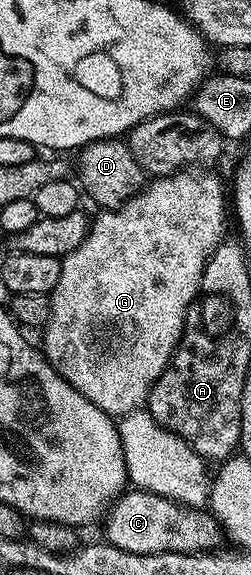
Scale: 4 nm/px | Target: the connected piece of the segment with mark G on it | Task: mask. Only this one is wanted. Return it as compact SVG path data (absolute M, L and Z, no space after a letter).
M179 171L171 173L169 177L155 176L141 193L131 197L121 209L99 212L99 217L95 216L91 220L90 230L84 243L80 243L80 247L76 247L76 251L72 251L67 257L61 258L60 280L56 282L56 287L48 295L50 298L50 318L41 334L41 336L43 335L41 348L52 368L68 384L76 387L76 391L80 391L80 395L84 395L92 403L96 403L96 407L100 407L115 419L121 419L134 409L143 408L147 404L150 388L166 370L166 364L170 362L175 347L182 339L182 330L186 328L186 313L193 301L198 298L198 290L202 287L204 267L208 263L210 254L227 236L228 189L227 186L226 189L222 186L222 181L216 174L210 172L214 171Z

